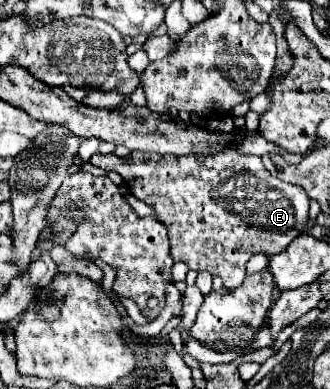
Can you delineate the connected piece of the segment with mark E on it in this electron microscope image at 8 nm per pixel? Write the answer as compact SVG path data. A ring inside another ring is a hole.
M225 149L215 155L193 155L193 157L161 157L157 153L129 153L127 157L117 157L113 153L101 155L95 153L91 163L105 169L117 171L123 181L129 185L131 193L147 203L157 207L155 217L167 227L169 241L171 241L171 255L175 261L183 261L189 269L195 271L209 271L211 275L219 275L223 285L235 289L245 279L245 265L251 255L267 253L277 255L281 253L297 235L307 229L309 223L309 197L307 193L291 183L283 183L281 179L273 177L261 163L257 155L243 155L233 149ZM185 193L185 201L171 199Z

